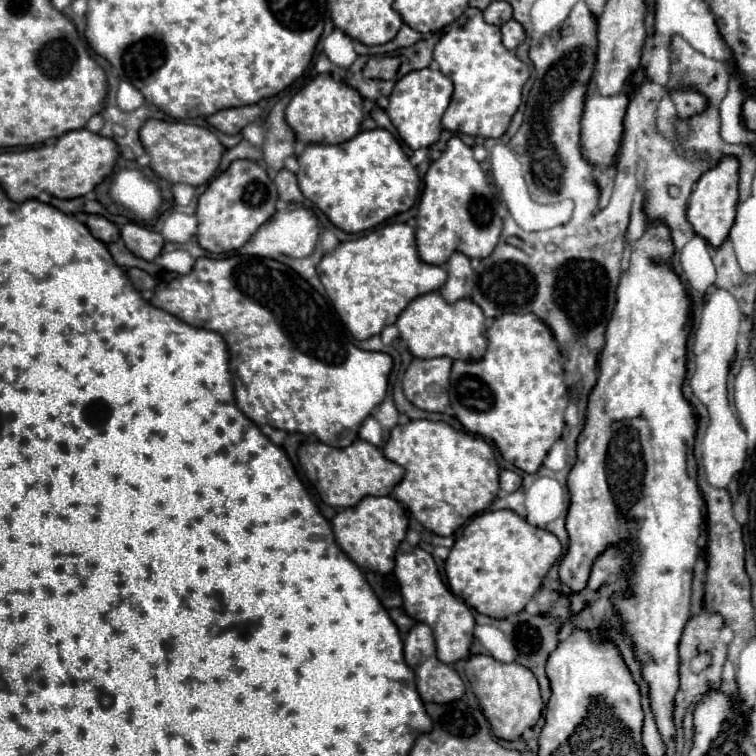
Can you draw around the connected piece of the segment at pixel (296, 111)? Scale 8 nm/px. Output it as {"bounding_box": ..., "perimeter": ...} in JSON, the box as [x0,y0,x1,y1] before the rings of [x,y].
{"bounding_box":[286,74,364,144],"perimeter":[[[318,74],[300,92],[296,92],[286,106],[286,122],[296,132],[296,138],[306,144],[342,144],[360,132],[362,120],[364,110],[358,90],[344,82],[332,80],[330,74]]]}

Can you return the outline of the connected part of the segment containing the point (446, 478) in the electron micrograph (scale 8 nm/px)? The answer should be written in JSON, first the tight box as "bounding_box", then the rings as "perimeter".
{"bounding_box":[384,420,498,536],"perimeter":[[[410,420],[408,424],[398,424],[390,432],[390,440],[384,446],[384,456],[400,464],[406,474],[400,484],[392,490],[392,496],[406,504],[410,514],[430,532],[438,536],[452,536],[462,524],[466,524],[474,514],[486,510],[498,494],[498,464],[492,448],[486,440],[474,434],[452,428],[446,422],[432,420]]]}

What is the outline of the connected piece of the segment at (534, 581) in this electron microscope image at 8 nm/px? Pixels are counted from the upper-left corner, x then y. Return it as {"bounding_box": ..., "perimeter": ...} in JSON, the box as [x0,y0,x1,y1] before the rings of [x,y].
{"bounding_box":[444,510,560,618],"perimeter":[[[490,510],[474,516],[464,526],[444,570],[450,590],[468,606],[492,618],[508,618],[524,610],[560,554],[560,540],[552,532],[530,526],[512,510]]]}

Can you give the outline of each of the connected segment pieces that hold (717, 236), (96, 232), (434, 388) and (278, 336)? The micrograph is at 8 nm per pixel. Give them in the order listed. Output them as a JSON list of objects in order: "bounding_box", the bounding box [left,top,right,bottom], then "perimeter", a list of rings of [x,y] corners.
[{"bounding_box":[686,156,740,246],"perimeter":[[[724,156],[714,168],[706,170],[700,176],[700,180],[696,182],[690,194],[686,218],[692,224],[694,232],[704,240],[708,240],[712,246],[720,246],[728,238],[730,228],[734,224],[736,204],[738,204],[738,168],[740,162],[736,156]]]},{"bounding_box":[86,214,120,244],"perimeter":[[[88,214],[88,220],[86,220],[86,226],[88,230],[92,232],[94,238],[110,244],[110,242],[116,242],[120,238],[120,230],[110,222],[106,220],[104,216],[98,216],[98,214]]]},{"bounding_box":[402,356,452,412],"perimeter":[[[448,356],[428,360],[414,358],[402,380],[406,398],[422,410],[444,412],[448,406],[450,368],[452,360]]]},{"bounding_box":[152,256,392,448],"perimeter":[[[230,256],[230,258],[220,258],[220,260],[214,260],[214,258],[198,258],[194,268],[180,276],[180,274],[172,274],[172,272],[166,272],[162,274],[164,278],[158,282],[156,290],[154,290],[154,296],[152,296],[152,304],[156,308],[162,308],[170,314],[174,314],[176,318],[188,322],[190,326],[196,326],[196,328],[206,328],[206,330],[214,330],[218,332],[220,336],[224,336],[226,344],[228,344],[228,354],[230,354],[230,372],[232,372],[232,384],[234,384],[234,396],[236,396],[236,404],[238,408],[252,420],[256,422],[258,426],[264,426],[264,424],[270,424],[278,430],[286,430],[286,432],[302,432],[306,436],[316,436],[318,440],[330,444],[330,446],[336,446],[336,448],[344,448],[348,444],[352,444],[356,438],[358,438],[358,428],[360,424],[372,414],[372,410],[384,400],[386,396],[386,390],[388,390],[388,374],[390,374],[390,368],[392,368],[392,358],[384,352],[366,352],[366,350],[360,350],[356,348],[348,336],[342,332],[342,322],[336,314],[336,310],[332,308],[332,304],[328,300],[324,300],[300,274],[296,274],[290,266],[278,262],[278,260],[270,260],[270,258],[260,258],[260,256]]]}]

